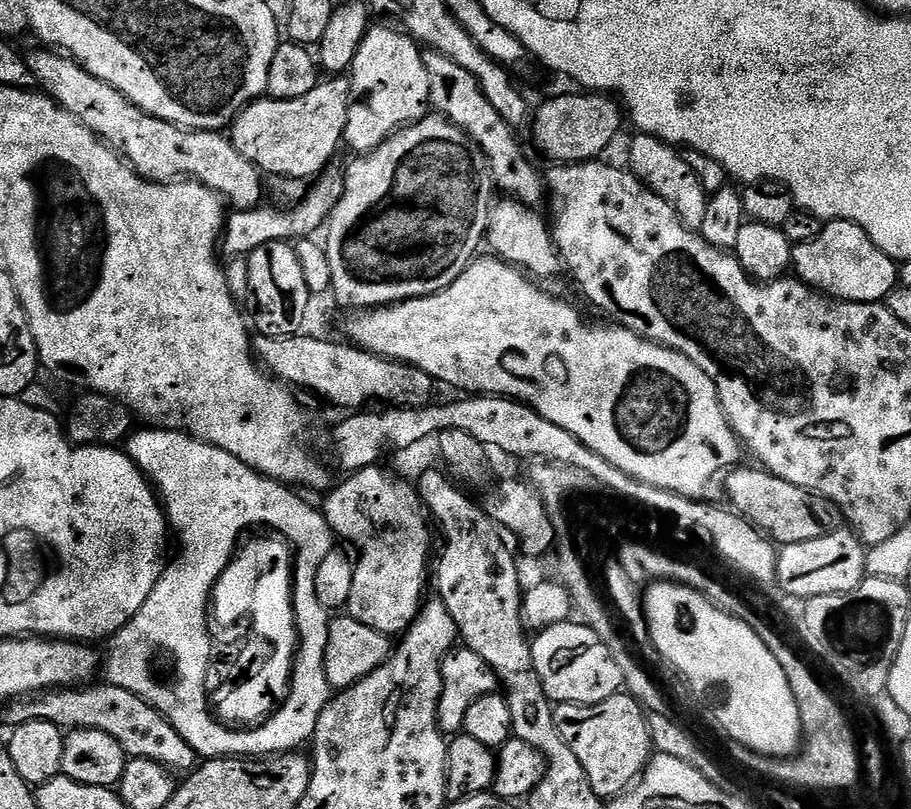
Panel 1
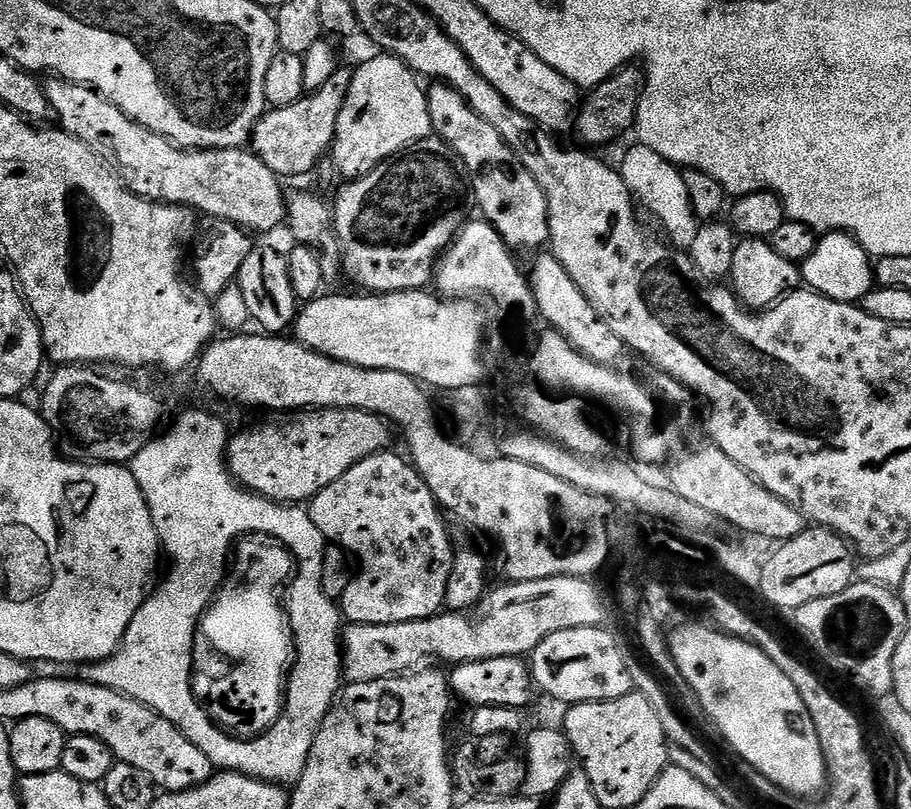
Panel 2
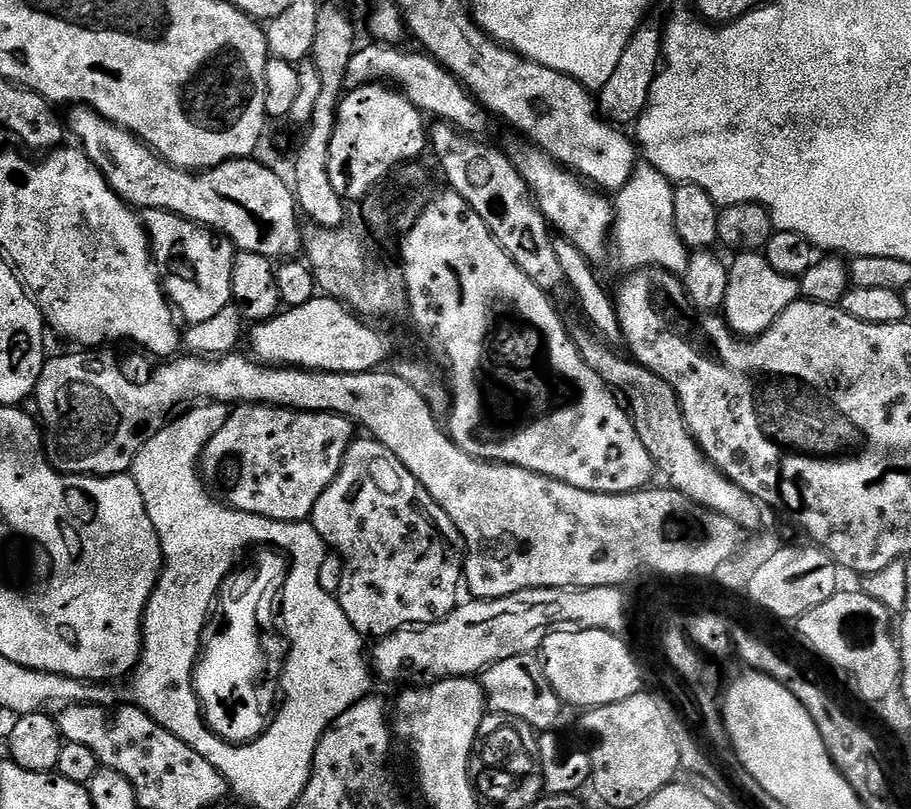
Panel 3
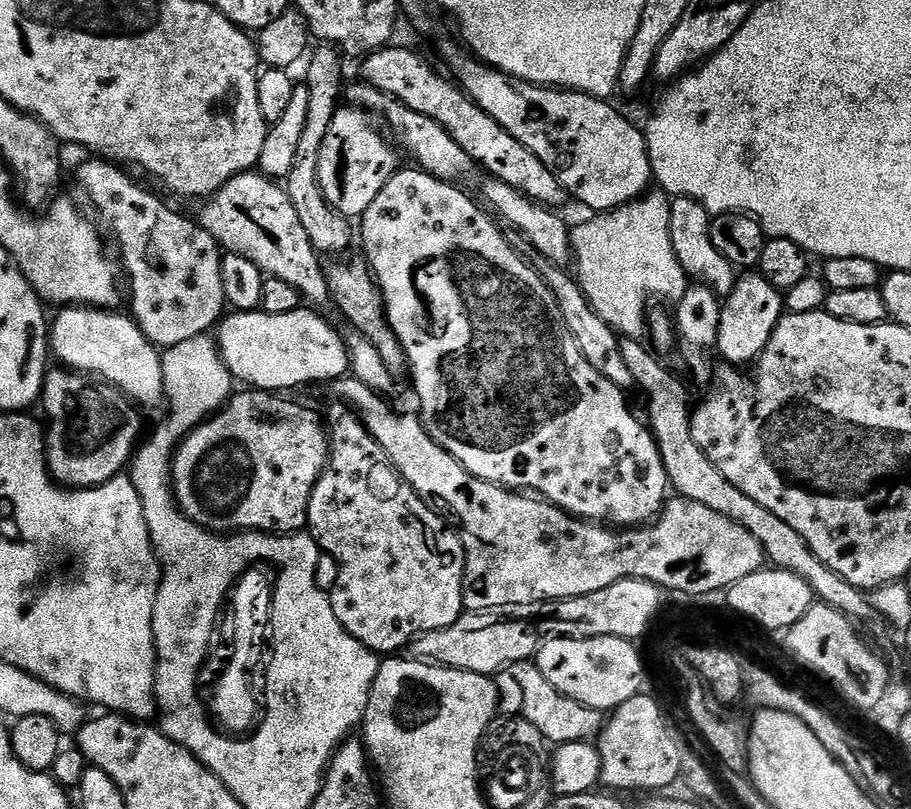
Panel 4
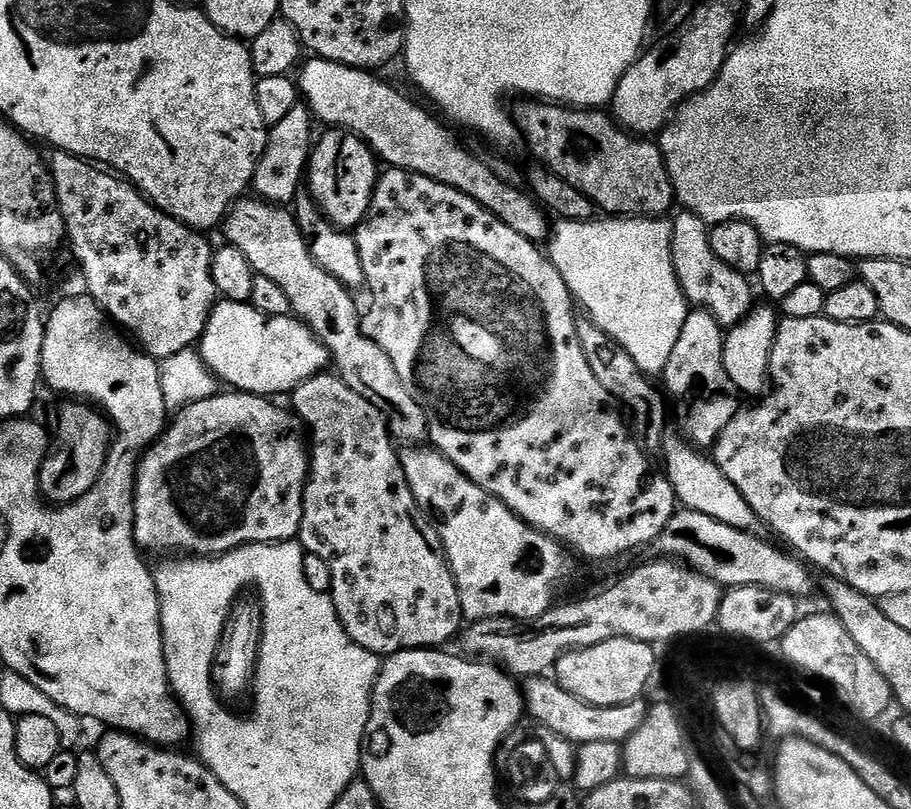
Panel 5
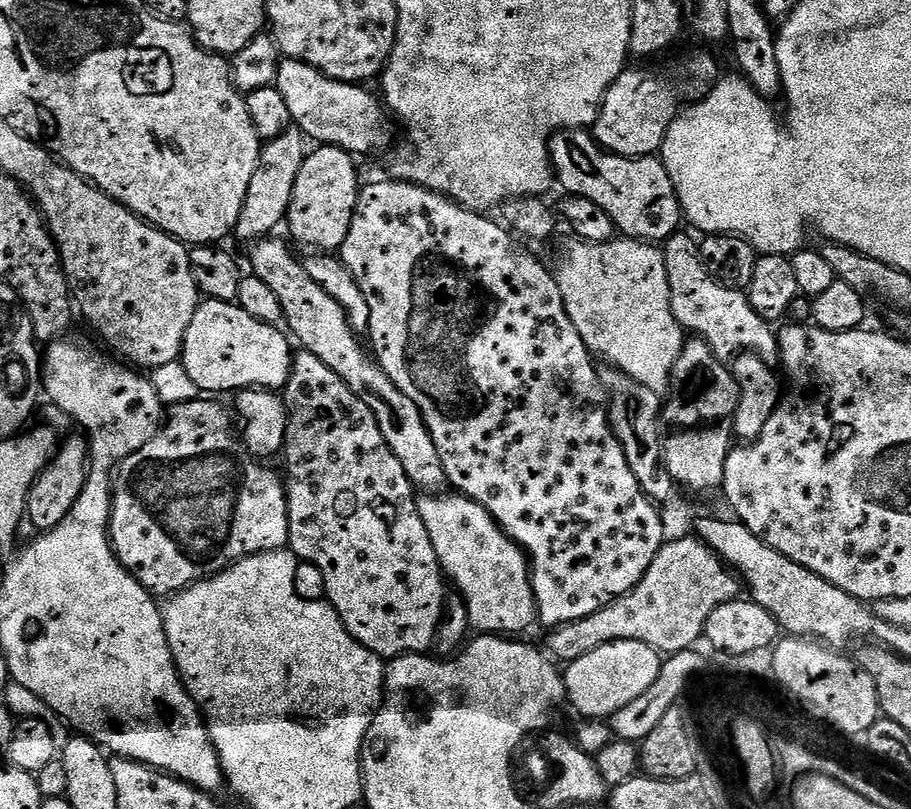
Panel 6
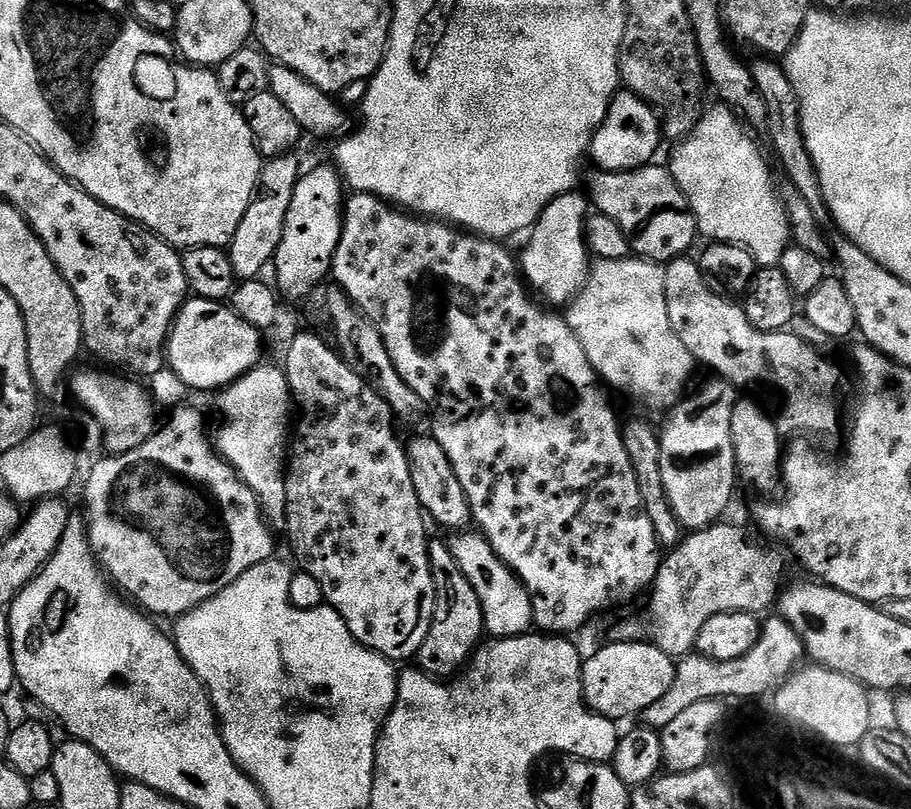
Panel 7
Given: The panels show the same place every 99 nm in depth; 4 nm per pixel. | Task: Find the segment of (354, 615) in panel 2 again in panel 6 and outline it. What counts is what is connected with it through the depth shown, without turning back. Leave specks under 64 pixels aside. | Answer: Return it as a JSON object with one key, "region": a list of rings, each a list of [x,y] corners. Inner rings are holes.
{"region":[[[300,350],[295,353],[292,365],[292,375],[288,377],[287,384],[282,389],[282,399],[284,408],[288,411],[288,439],[286,441],[286,453],[292,459],[292,478],[288,480],[288,516],[290,517],[290,534],[288,535],[288,548],[294,553],[297,561],[313,564],[322,570],[322,575],[326,580],[326,600],[332,605],[333,610],[340,616],[340,620],[346,626],[346,630],[366,650],[373,652],[375,656],[381,658],[395,658],[407,656],[409,654],[424,654],[428,648],[437,643],[440,624],[446,611],[446,595],[444,596],[444,584],[446,577],[440,566],[440,559],[434,550],[434,542],[430,542],[430,534],[426,530],[426,522],[422,522],[420,517],[420,505],[417,493],[406,474],[402,470],[402,462],[394,458],[394,450],[382,438],[382,426],[378,424],[378,418],[374,418],[374,410],[330,370],[314,354]]]}

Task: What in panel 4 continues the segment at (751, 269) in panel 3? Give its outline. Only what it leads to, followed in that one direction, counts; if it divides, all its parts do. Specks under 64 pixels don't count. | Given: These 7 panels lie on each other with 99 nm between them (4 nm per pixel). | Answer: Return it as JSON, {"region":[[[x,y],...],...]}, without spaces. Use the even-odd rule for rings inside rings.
{"region":[[[752,270],[741,275],[737,279],[734,290],[721,303],[720,325],[718,326],[715,351],[721,354],[727,365],[755,365],[766,350],[766,346],[785,312],[785,293],[780,292],[774,286],[770,286],[770,282],[766,282],[766,278],[761,276],[759,271]]]}

